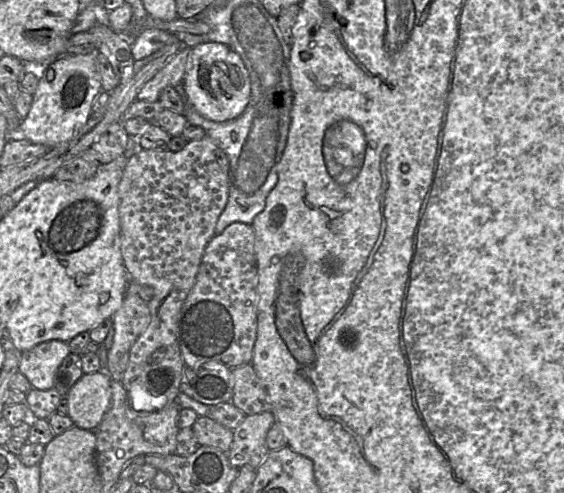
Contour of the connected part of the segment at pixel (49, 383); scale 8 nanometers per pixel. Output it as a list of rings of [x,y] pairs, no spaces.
[[[49,340],[22,353],[18,372],[23,374],[33,389],[49,390],[54,386],[57,370],[69,355],[67,342]]]

